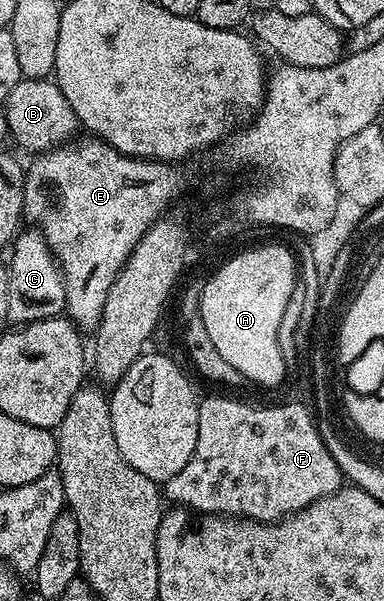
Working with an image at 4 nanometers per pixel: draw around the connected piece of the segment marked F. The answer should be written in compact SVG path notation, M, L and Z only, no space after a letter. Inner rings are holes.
M227 394L209 396L206 400L204 397L197 406L199 438L195 442L195 454L191 454L191 462L187 462L175 478L164 481L164 499L173 500L169 502L197 514L276 522L302 512L319 498L339 491L343 486L341 471L325 452L323 438L317 436L319 430L313 431L308 410L304 403L299 403L296 407L257 412L251 407L232 404Z

